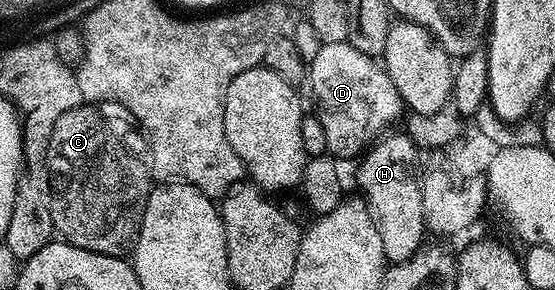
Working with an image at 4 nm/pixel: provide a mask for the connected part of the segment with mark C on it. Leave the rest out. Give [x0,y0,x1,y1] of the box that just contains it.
[46,104,153,258]

